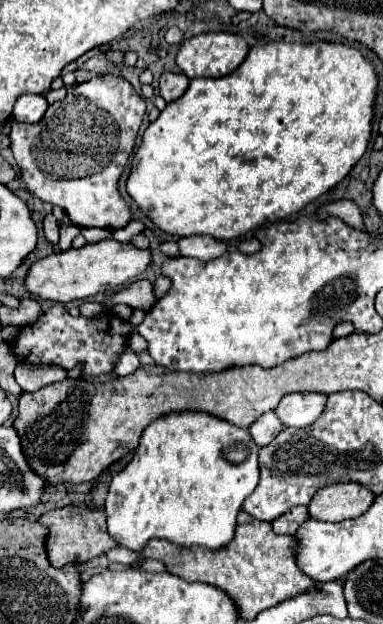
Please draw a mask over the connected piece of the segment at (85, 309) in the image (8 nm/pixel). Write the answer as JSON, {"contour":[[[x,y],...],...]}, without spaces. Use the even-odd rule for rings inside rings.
{"contour":[[[87,301],[79,309],[81,309],[81,315],[85,315],[85,317],[97,317],[97,315],[101,315],[105,311],[103,305],[97,303],[97,301]]]}

